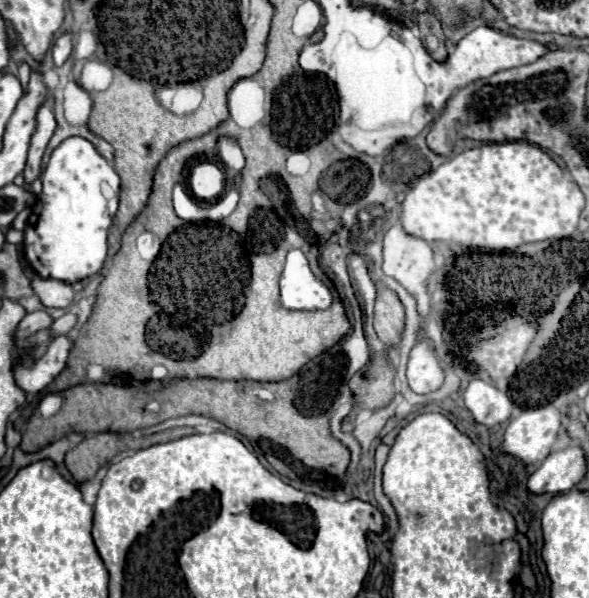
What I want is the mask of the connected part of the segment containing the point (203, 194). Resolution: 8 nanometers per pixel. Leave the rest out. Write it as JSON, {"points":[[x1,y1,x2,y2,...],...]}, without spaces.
{"points":[[197,161,189,169,187,183,193,197,213,203,225,191,225,171,215,161]]}

